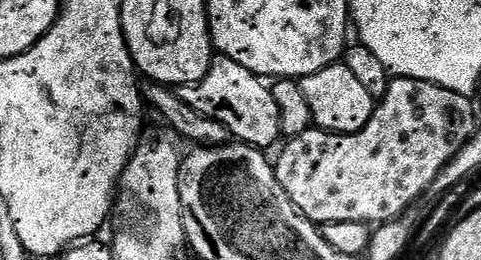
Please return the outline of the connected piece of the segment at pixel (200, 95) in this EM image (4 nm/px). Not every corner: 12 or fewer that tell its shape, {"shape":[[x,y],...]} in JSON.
{"shape":[[216,56],[203,81],[180,85],[189,107],[236,142],[280,140],[268,82]]}

